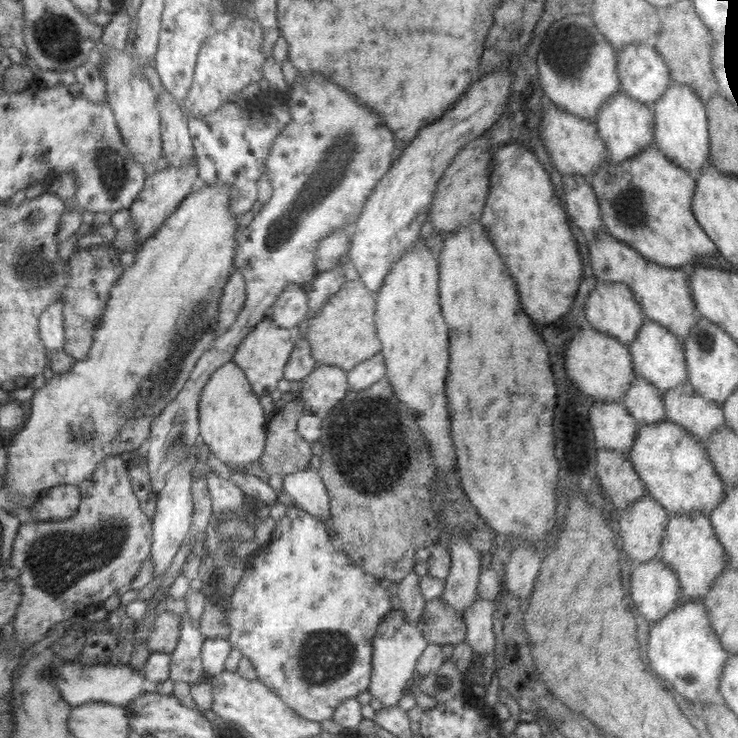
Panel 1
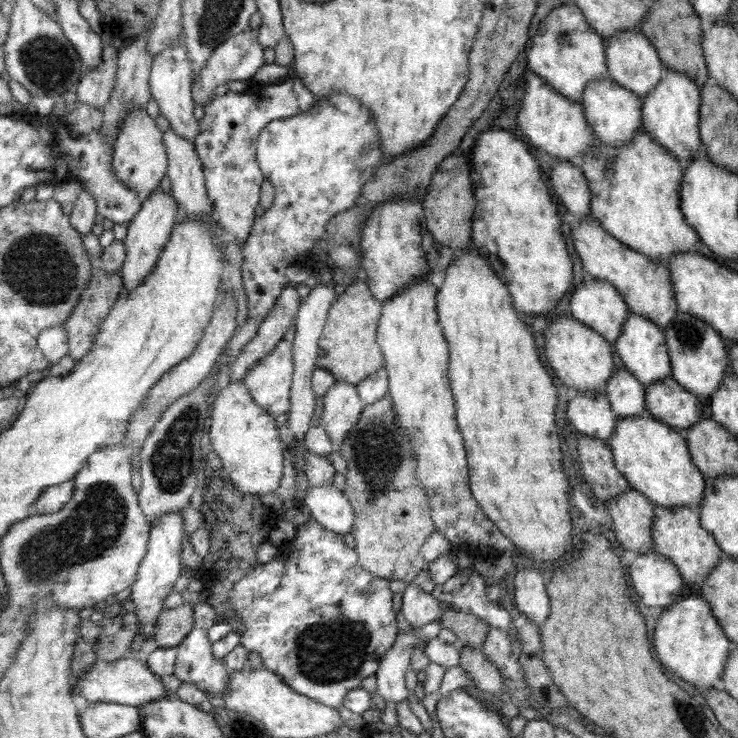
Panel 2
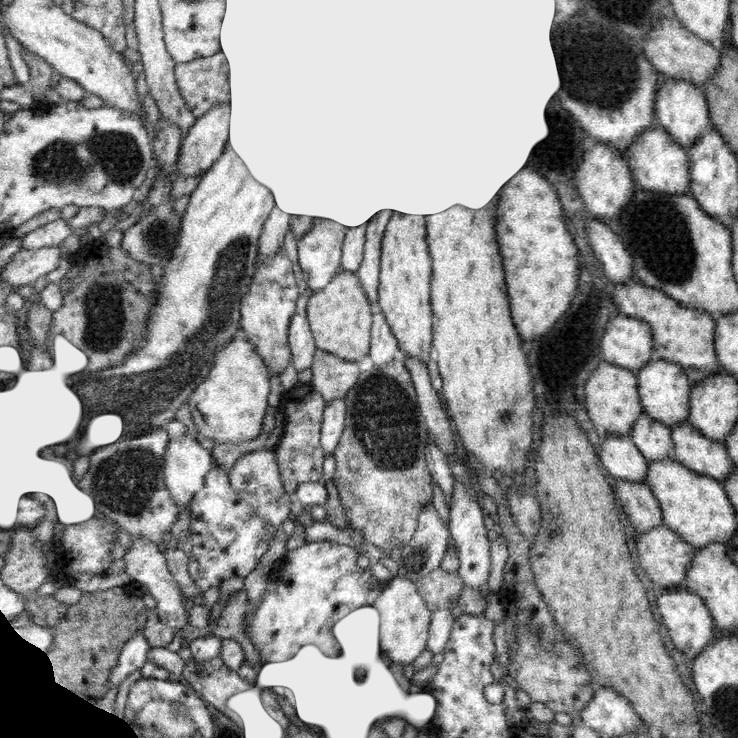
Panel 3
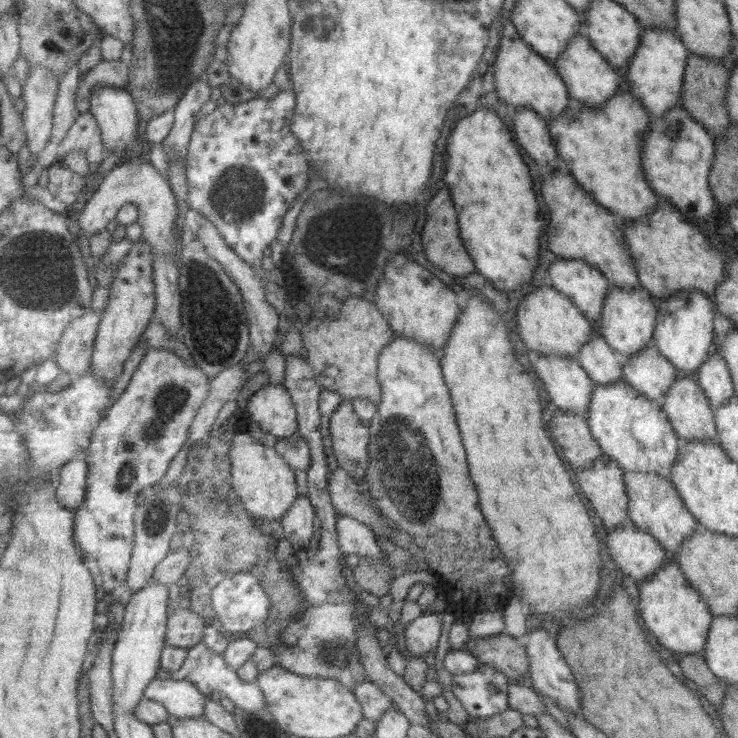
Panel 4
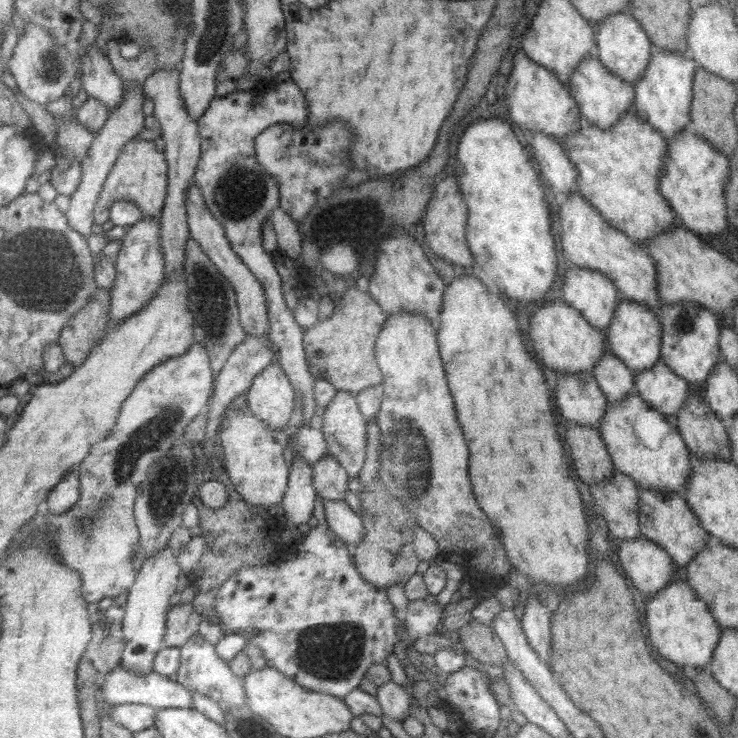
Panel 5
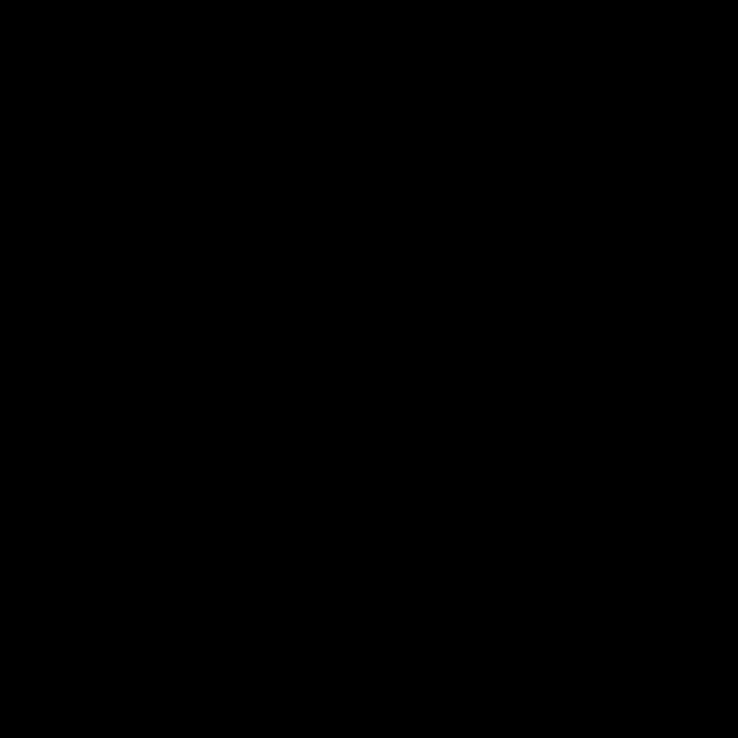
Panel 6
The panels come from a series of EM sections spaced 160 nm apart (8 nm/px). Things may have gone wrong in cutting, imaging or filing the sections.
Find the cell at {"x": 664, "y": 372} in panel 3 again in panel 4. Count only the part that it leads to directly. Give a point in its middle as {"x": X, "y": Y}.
{"x": 628, "y": 317}

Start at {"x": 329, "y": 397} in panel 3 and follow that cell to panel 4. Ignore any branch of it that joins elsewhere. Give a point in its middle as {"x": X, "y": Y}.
{"x": 352, "y": 437}

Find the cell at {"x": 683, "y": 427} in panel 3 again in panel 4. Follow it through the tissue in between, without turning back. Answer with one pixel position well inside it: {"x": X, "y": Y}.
{"x": 649, "y": 373}

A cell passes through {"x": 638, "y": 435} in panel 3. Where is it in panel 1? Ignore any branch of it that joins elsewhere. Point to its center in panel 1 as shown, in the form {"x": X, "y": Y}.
{"x": 644, "y": 401}

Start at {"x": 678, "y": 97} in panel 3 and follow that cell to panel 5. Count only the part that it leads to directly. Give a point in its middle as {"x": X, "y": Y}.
{"x": 622, "y": 47}

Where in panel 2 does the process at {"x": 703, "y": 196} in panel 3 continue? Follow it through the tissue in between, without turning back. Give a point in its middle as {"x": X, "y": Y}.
{"x": 672, "y": 114}

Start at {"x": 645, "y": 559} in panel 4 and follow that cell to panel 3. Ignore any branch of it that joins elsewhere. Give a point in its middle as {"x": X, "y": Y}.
{"x": 689, "y": 624}

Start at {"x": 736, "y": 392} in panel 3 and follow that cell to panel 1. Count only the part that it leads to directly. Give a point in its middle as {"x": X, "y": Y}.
{"x": 715, "y": 365}

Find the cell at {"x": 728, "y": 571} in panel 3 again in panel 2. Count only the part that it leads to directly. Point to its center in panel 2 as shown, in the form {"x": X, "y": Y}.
{"x": 678, "y": 536}

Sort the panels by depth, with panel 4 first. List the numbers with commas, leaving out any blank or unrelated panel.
4, 5, 2, 1, 3

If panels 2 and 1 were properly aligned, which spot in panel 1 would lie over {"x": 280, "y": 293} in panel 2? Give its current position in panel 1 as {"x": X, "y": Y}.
{"x": 275, "y": 296}

